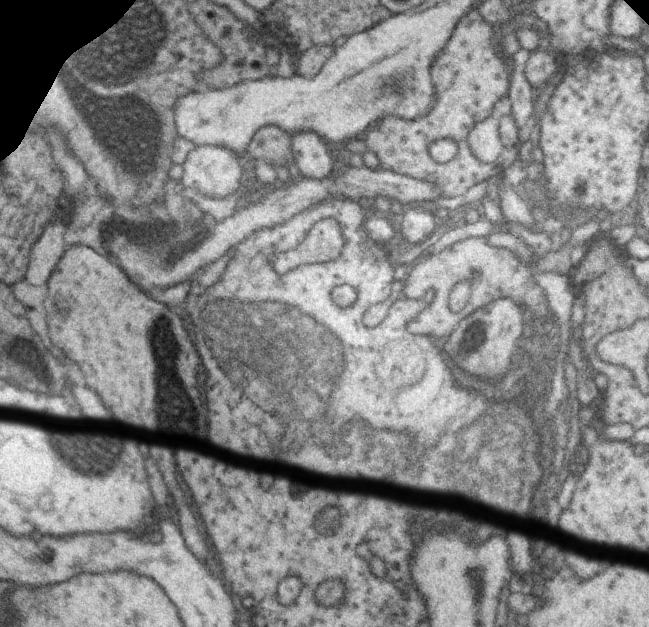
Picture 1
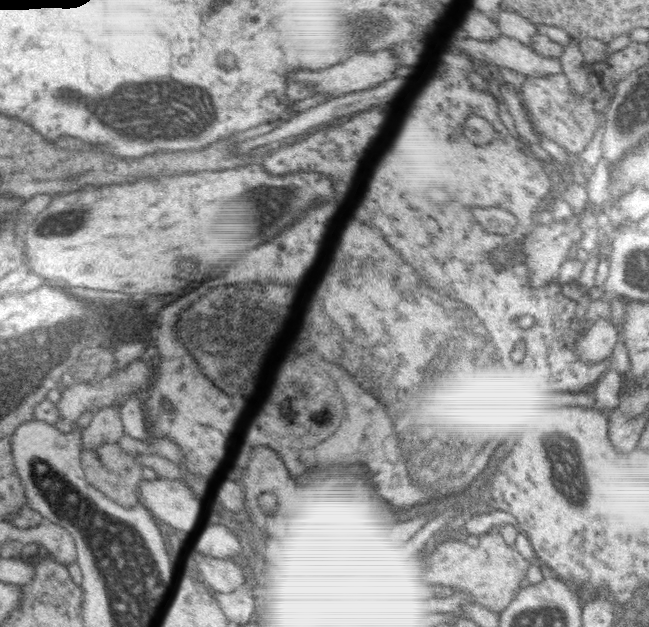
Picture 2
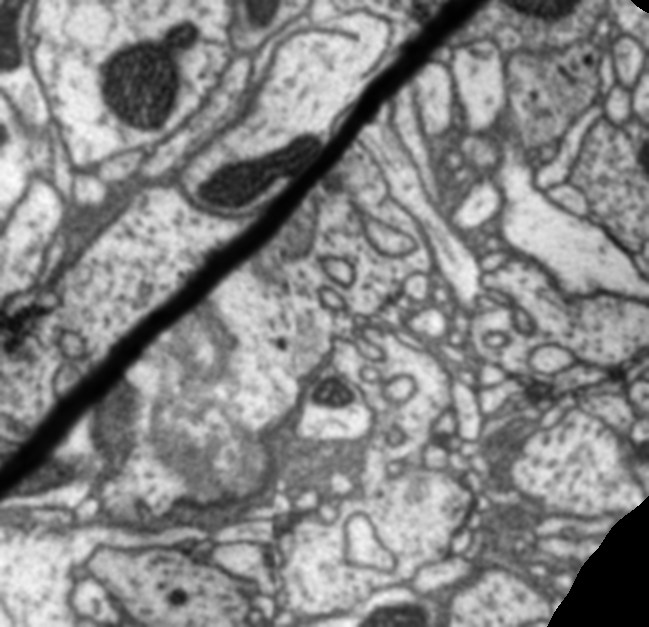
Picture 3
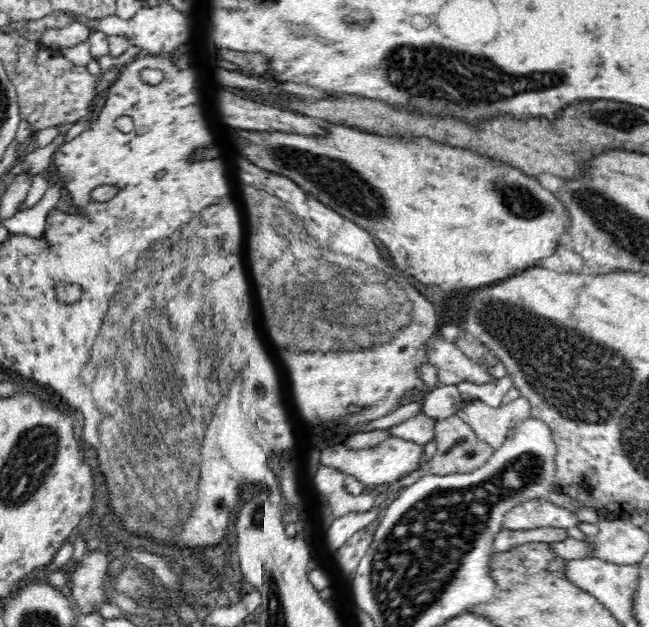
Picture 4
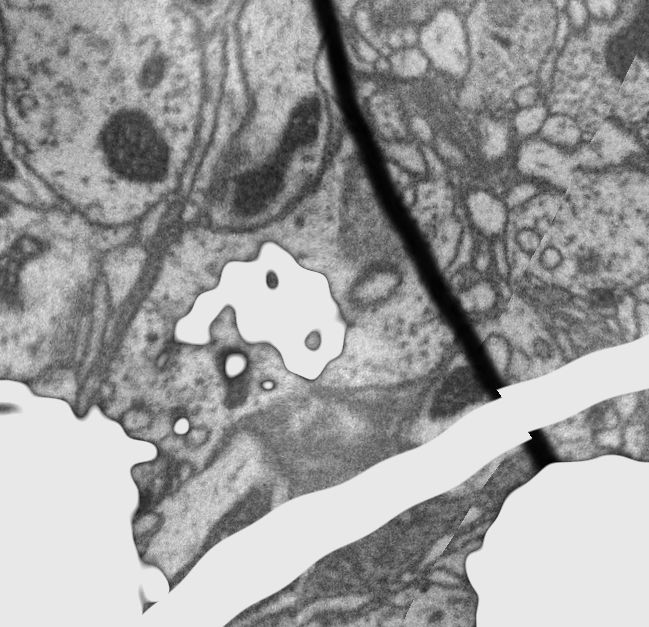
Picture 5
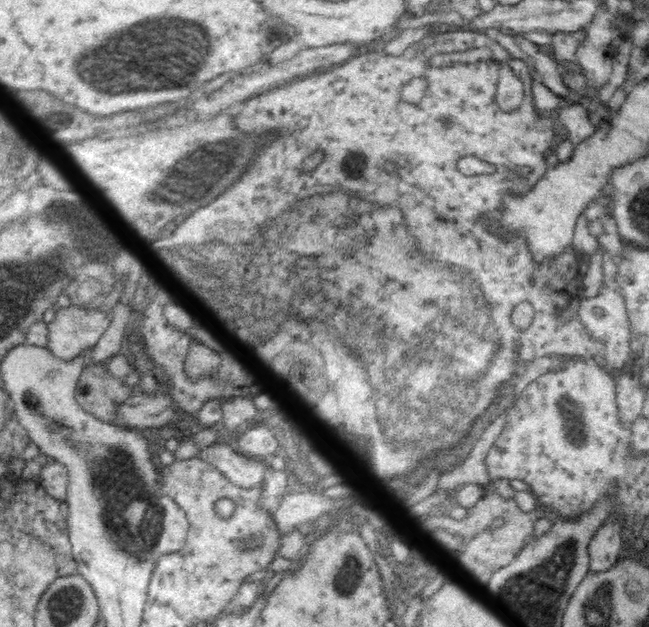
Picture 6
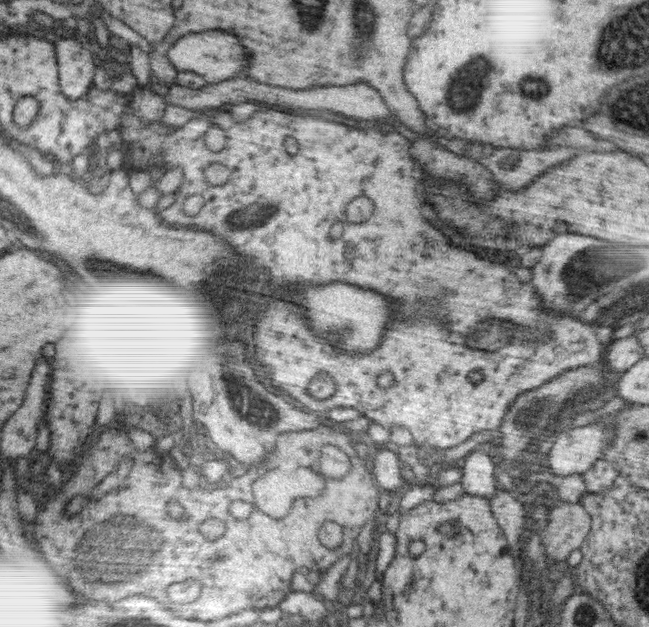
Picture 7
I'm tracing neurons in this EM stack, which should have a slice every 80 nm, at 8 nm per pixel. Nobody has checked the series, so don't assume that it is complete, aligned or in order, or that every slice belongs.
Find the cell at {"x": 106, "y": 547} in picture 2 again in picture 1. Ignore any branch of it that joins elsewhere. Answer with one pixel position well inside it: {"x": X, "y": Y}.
{"x": 384, "y": 67}

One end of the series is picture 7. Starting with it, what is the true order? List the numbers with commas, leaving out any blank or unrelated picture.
7, 5, 3, 1, 6, 2, 4

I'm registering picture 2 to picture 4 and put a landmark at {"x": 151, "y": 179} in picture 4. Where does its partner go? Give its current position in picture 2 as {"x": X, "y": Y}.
{"x": 441, "y": 198}

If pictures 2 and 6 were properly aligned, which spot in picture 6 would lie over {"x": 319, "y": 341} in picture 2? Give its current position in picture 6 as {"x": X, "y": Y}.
{"x": 321, "y": 317}

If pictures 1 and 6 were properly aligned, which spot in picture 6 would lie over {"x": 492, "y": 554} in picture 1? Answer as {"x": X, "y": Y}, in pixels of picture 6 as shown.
{"x": 536, "y": 257}

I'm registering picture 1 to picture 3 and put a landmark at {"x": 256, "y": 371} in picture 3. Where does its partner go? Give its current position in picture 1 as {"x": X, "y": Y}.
{"x": 400, "y": 421}

